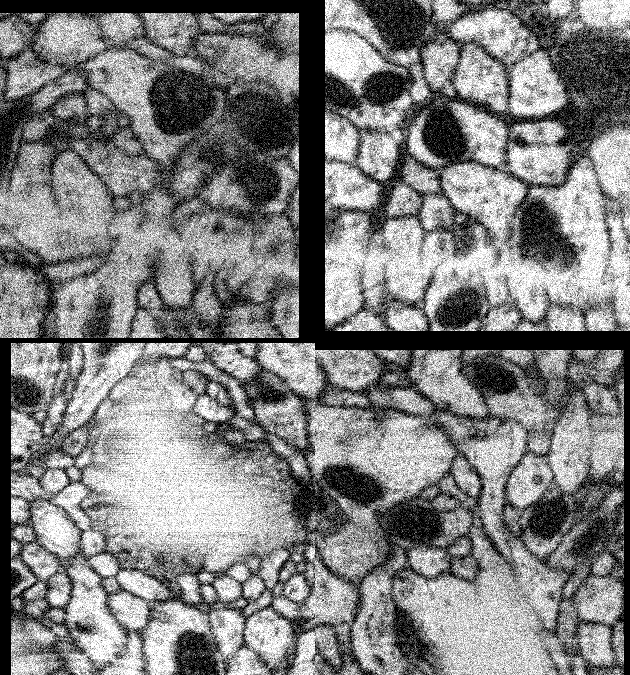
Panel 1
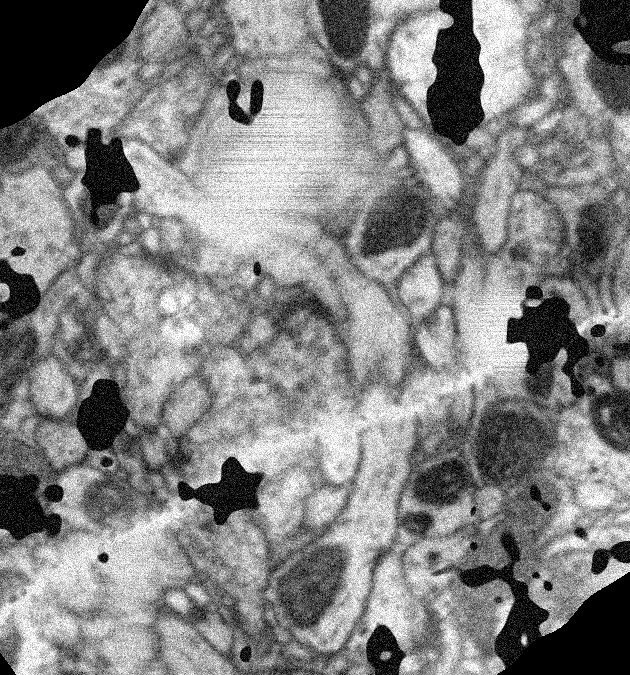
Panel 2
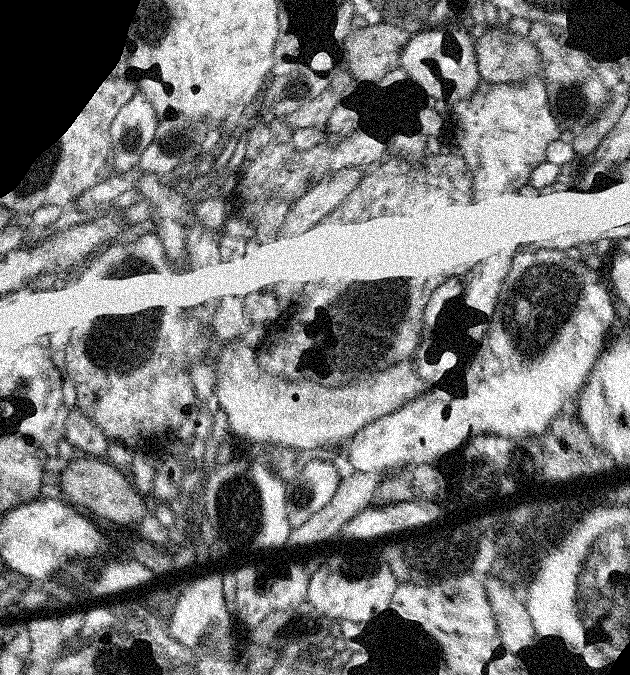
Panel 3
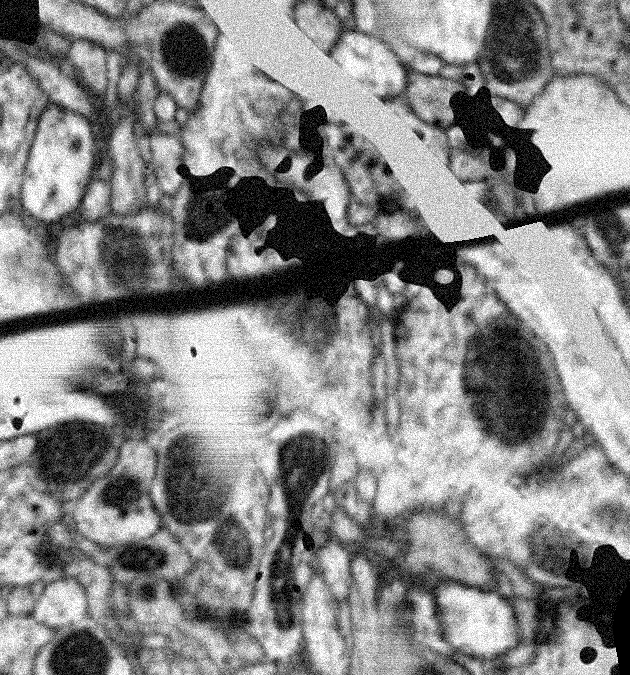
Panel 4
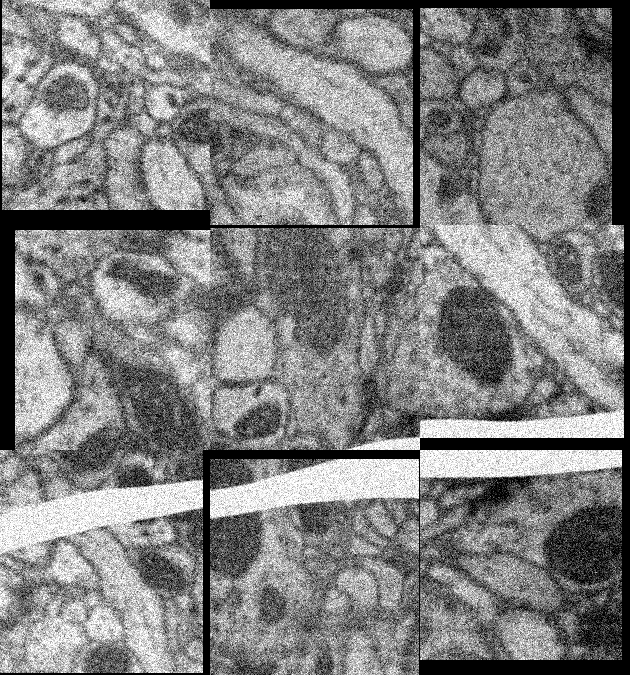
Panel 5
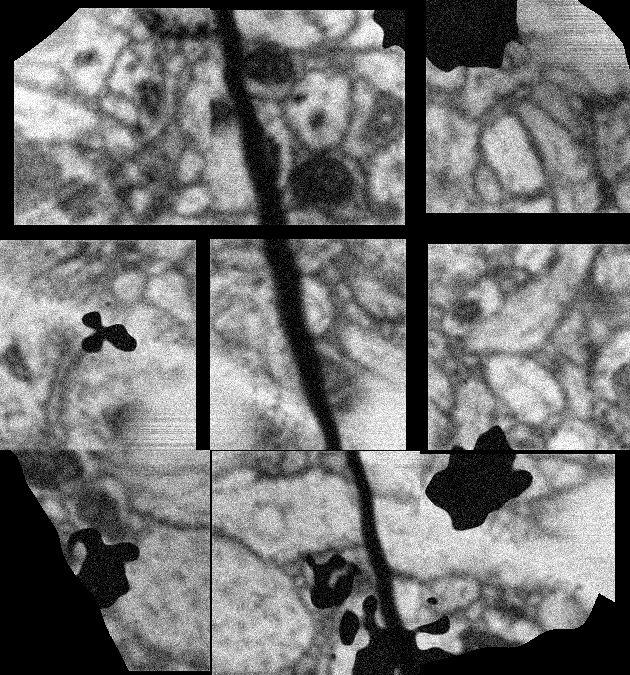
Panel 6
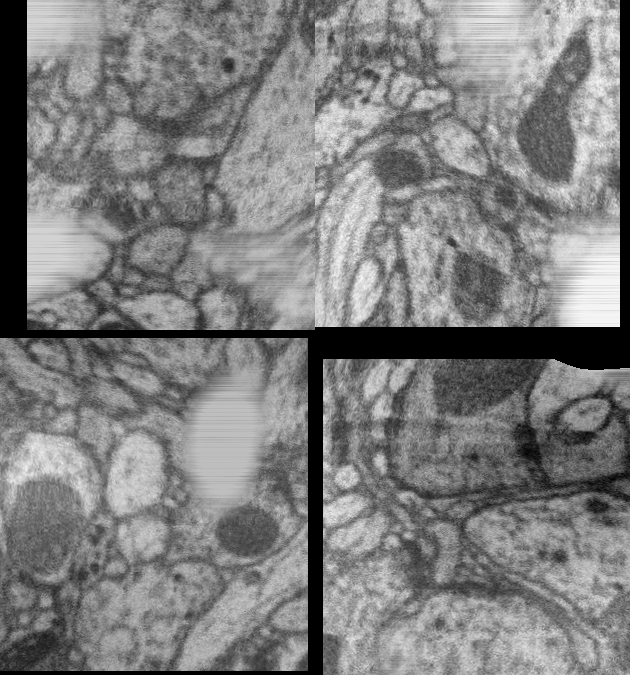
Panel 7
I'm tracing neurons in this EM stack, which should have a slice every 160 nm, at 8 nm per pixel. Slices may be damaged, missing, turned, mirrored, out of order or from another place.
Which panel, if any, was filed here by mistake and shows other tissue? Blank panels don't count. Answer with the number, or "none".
1

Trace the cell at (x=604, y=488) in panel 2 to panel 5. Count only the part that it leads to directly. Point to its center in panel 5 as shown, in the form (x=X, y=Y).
(x=97, y=408)

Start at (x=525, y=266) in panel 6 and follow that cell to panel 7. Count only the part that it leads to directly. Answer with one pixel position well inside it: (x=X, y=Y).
(x=46, y=349)

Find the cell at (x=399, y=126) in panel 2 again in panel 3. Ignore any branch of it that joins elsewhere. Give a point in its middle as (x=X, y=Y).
(x=98, y=486)

